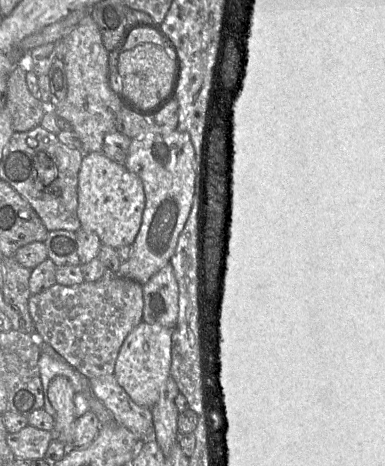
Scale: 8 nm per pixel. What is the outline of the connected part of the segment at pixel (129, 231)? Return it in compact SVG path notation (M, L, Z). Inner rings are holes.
M102 152L85 153L78 175L77 215L81 228L97 234L103 245L112 248L131 246L139 232L145 207L145 194L140 178L128 171L124 164L107 158Z

